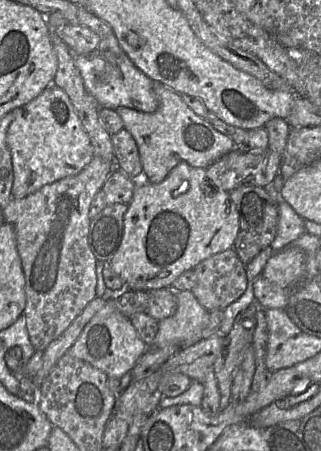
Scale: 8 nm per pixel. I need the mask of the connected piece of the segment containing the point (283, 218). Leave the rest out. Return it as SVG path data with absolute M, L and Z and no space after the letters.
M278 192L278 228L270 247L274 252L289 246L294 240L305 233L304 219L286 203Z

